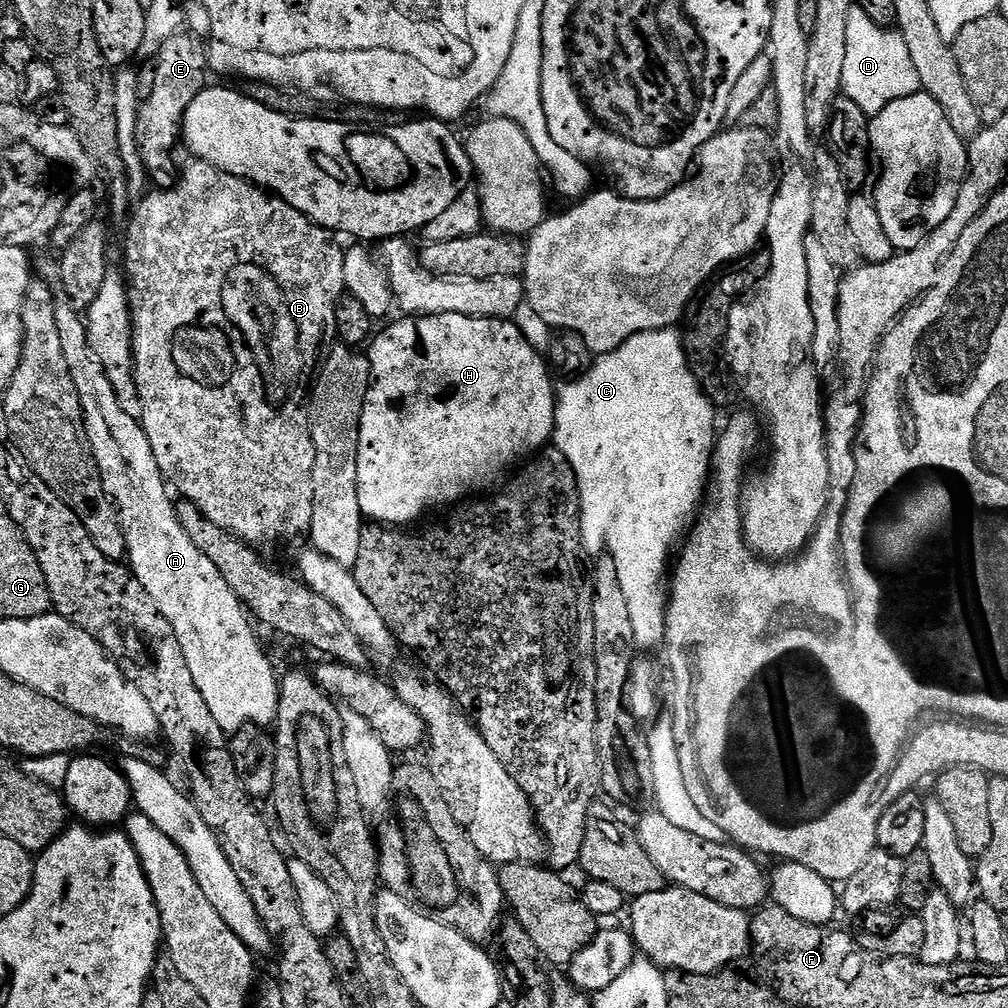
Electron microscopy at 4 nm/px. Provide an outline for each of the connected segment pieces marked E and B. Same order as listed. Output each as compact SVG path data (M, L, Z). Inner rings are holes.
M173 36L160 47L154 57L156 65L154 90L150 98L139 101L136 112L136 144L140 147L140 156L152 172L160 172L167 166L164 155L182 140L184 115L209 83L208 54L205 45L199 44L192 36ZM208 80L208 81L207 81Z
M204 160L197 161L194 166L192 171L181 174L180 181L173 188L168 188L165 192L152 192L137 208L135 205L127 221L128 241L124 244L124 268L128 271L126 297L128 309L132 312L132 363L138 398L144 411L144 433L146 438L150 438L154 458L165 481L175 491L177 488L183 499L194 502L194 506L198 506L198 510L202 510L204 517L214 522L214 526L222 526L222 530L226 530L231 536L253 546L276 544L291 536L307 537L311 533L314 518L312 465L300 461L304 452L296 448L294 441L284 440L283 416L295 414L296 399L303 394L304 387L306 392L317 371L324 331L327 328L329 331L334 324L336 307L346 292L345 249L336 245L337 237L329 229L316 224L308 216L303 216L301 212L294 210L294 206L261 188L259 184L218 170Z

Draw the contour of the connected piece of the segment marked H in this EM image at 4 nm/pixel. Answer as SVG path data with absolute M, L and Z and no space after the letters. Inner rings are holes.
M438 314L437 316L418 316L415 318L400 318L404 320L396 320L380 337L373 339L371 341L370 347L372 349L366 352L368 358L368 365L372 371L370 377L370 387L366 398L364 399L364 409L362 410L362 418L360 419L360 445L358 446L358 506L360 507L361 517L370 519L369 521L375 522L380 526L412 526L416 519L419 518L423 512L428 512L431 508L440 508L443 504L448 504L447 506L456 506L461 503L465 498L471 497L472 491L476 491L476 494L480 494L483 488L488 488L504 471L507 470L511 464L519 465L521 461L525 458L531 457L533 454L539 453L541 449L545 447L544 444L553 439L556 430L556 393L557 389L552 388L552 379L554 379L553 373L550 371L550 365L543 355L534 347L530 346L530 342L522 334L522 330L518 325L515 324L511 319L507 320L491 320L490 318L478 318L477 316L467 316L466 314Z

